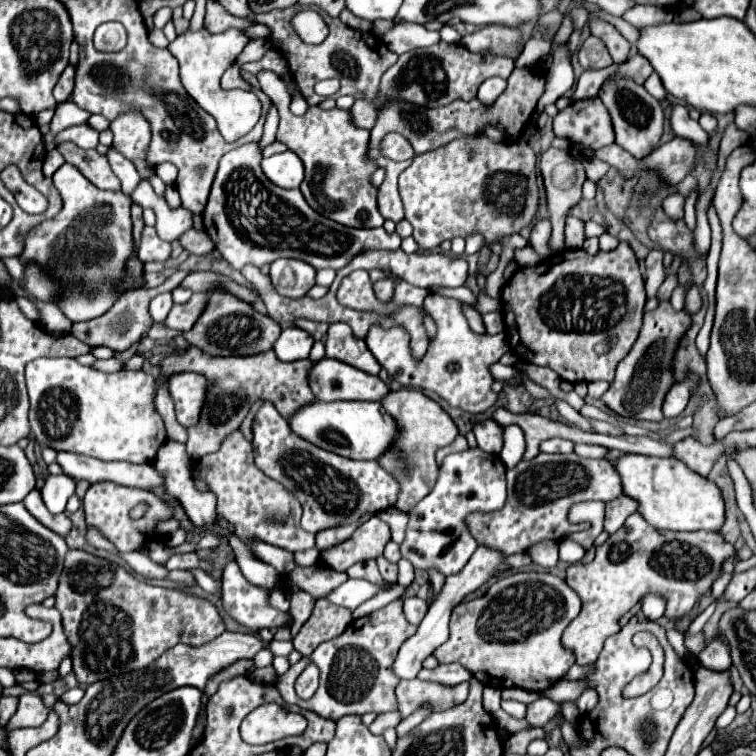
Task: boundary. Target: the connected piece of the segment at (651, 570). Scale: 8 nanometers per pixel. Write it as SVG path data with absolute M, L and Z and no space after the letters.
M639 512L631 514L603 546L597 546L593 562L571 564L567 568L565 582L579 594L583 608L565 628L563 644L575 652L577 664L597 660L603 642L621 630L621 616L627 614L647 592L659 592L667 598L665 616L687 616L697 600L707 594L713 582L723 574L721 566L727 558L735 558L735 548L725 542L719 532L655 530Z

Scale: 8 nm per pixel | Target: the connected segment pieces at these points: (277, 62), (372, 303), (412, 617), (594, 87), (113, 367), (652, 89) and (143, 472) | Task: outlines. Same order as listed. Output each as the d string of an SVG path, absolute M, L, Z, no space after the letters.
M269 50L259 62L245 64L243 68L249 70L249 72L253 72L253 74L257 74L259 70L271 70L271 72L275 72L275 74L281 76L281 74L287 72L287 62L285 62L285 58L283 58L281 52L277 52L277 50Z
M357 270L351 272L349 276L343 278L339 290L337 290L337 300L353 310L375 310L375 312L391 312L393 304L381 302L373 288L371 288L371 278L367 270Z
M417 596L413 598L405 598L405 618L413 624L413 626L419 626L421 624L421 618L425 618L427 614L427 600L421 600Z
M613 63L601 70L586 70L580 76L576 90L572 96L573 101L595 98L604 80L613 74L620 64Z
M111 358L111 360L97 360L93 364L93 368L99 368L103 372L119 372L121 368L125 368L125 362L123 360L117 360L117 358Z
M653 72L645 83L643 84L644 88L657 100L663 100L666 98L666 90L663 87L660 77L656 72Z
M59 452L57 462L63 472L87 482L117 482L121 486L153 490L163 486L161 474L151 464L129 464L129 462L103 462L97 458L87 458L81 454Z

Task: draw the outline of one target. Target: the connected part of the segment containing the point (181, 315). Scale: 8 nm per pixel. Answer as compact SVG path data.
M193 294L189 302L175 304L163 324L177 332L187 332L193 328L197 318L201 318L201 310L205 310L205 304L207 304L207 294Z

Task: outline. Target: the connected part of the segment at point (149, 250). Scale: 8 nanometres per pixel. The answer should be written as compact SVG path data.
M145 226L137 256L141 258L141 262L165 262L171 258L171 244L157 238L155 228Z

